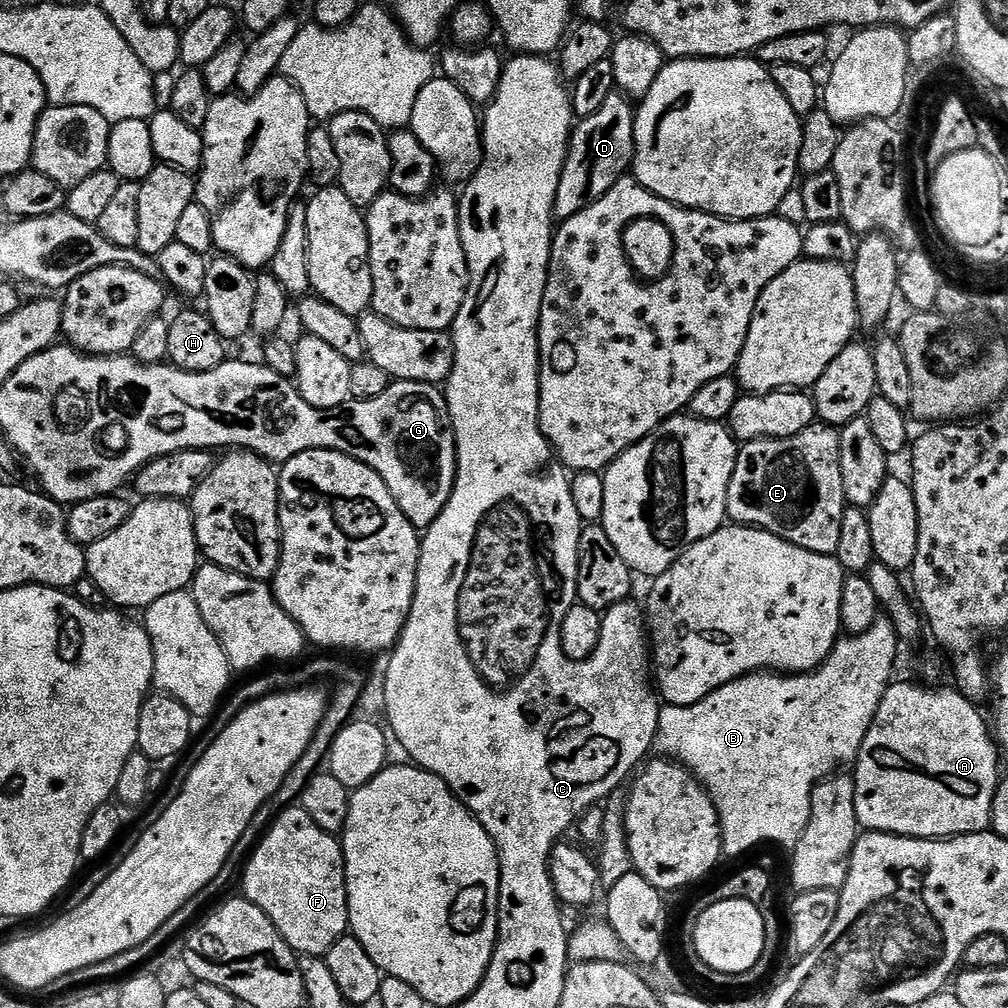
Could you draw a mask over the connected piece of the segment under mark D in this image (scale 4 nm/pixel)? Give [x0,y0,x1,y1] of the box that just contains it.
[555,94,636,222]

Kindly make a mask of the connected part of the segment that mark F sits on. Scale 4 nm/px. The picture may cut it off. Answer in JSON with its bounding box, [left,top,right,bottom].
[242,807,349,957]

